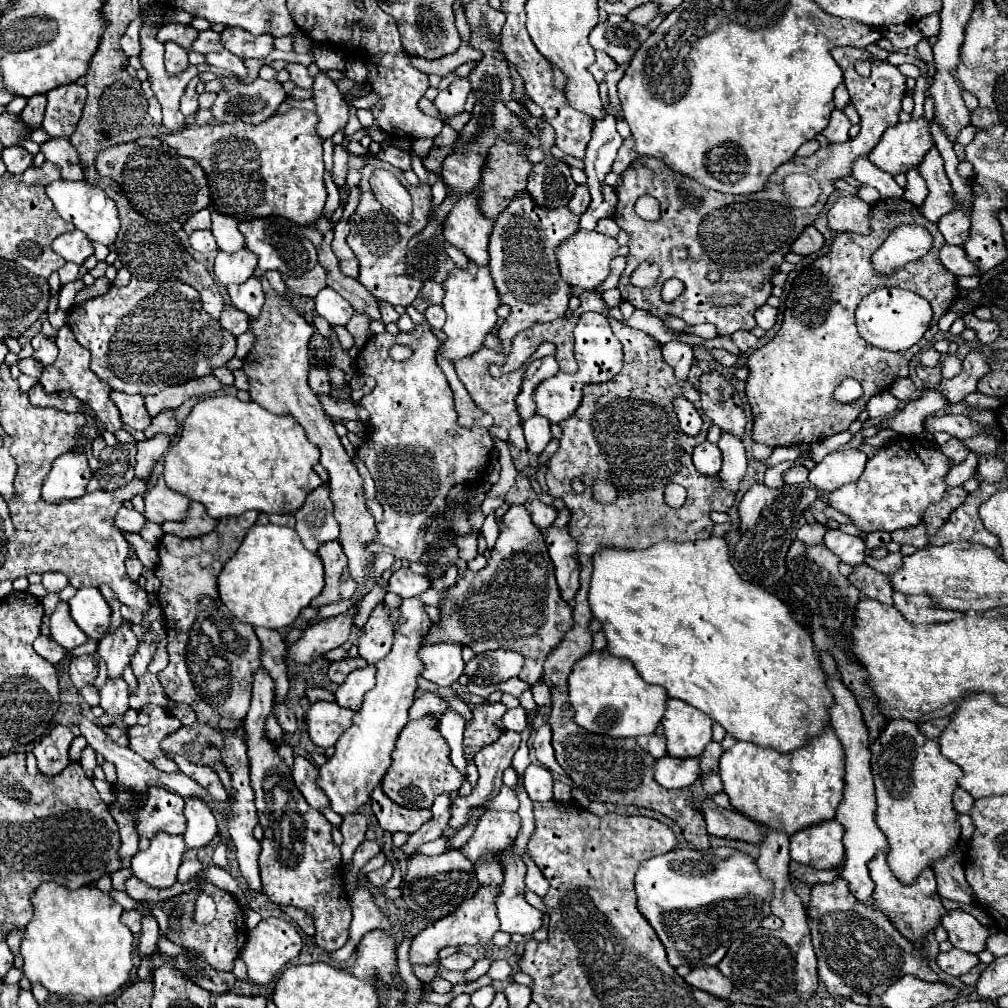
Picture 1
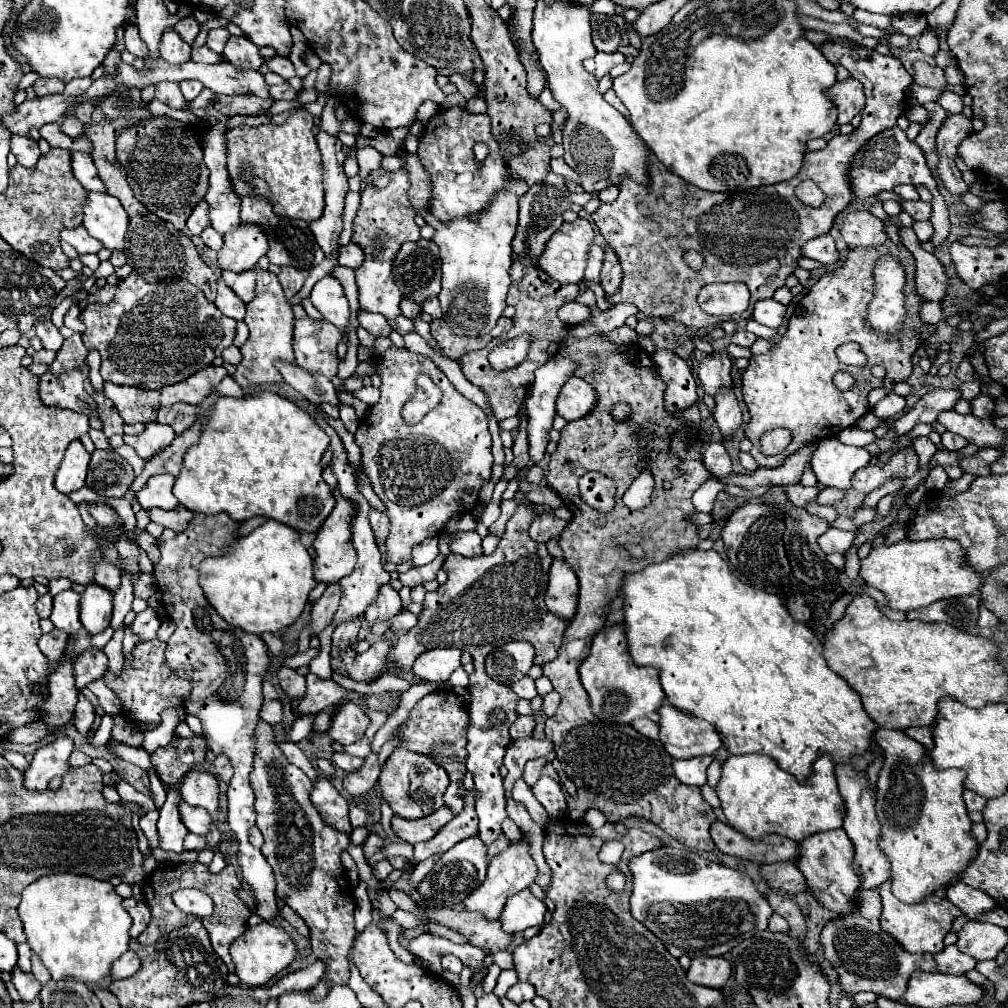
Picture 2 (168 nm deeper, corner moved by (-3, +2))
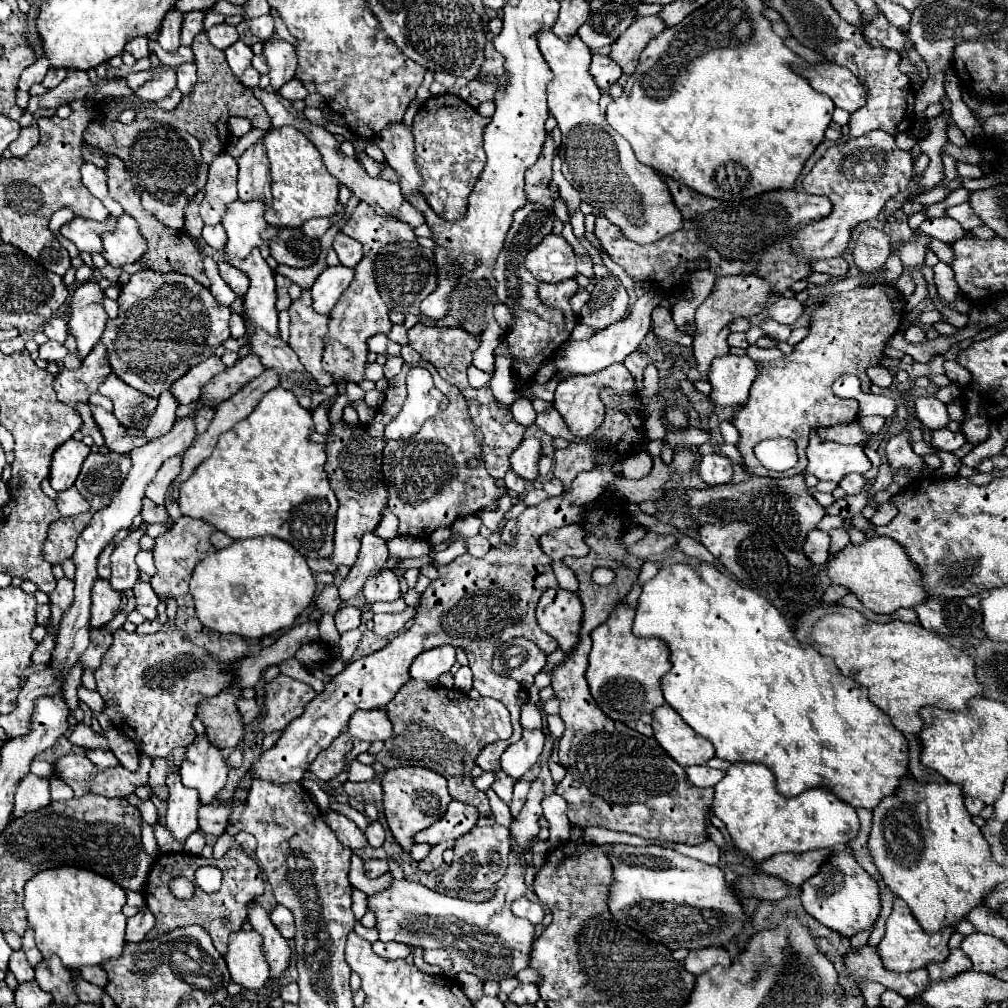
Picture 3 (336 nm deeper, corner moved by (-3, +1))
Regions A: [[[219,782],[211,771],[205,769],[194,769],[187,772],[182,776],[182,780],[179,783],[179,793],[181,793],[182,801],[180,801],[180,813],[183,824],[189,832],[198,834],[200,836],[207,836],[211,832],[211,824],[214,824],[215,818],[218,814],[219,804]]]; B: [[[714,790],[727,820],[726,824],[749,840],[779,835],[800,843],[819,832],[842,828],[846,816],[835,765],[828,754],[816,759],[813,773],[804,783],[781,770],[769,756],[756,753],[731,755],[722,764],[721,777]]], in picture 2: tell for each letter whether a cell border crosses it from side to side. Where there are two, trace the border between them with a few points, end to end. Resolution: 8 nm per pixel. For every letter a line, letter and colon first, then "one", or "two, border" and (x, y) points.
A: two, border (182, 801), (184, 800), (191, 805), (203, 807), (214, 818)
B: one

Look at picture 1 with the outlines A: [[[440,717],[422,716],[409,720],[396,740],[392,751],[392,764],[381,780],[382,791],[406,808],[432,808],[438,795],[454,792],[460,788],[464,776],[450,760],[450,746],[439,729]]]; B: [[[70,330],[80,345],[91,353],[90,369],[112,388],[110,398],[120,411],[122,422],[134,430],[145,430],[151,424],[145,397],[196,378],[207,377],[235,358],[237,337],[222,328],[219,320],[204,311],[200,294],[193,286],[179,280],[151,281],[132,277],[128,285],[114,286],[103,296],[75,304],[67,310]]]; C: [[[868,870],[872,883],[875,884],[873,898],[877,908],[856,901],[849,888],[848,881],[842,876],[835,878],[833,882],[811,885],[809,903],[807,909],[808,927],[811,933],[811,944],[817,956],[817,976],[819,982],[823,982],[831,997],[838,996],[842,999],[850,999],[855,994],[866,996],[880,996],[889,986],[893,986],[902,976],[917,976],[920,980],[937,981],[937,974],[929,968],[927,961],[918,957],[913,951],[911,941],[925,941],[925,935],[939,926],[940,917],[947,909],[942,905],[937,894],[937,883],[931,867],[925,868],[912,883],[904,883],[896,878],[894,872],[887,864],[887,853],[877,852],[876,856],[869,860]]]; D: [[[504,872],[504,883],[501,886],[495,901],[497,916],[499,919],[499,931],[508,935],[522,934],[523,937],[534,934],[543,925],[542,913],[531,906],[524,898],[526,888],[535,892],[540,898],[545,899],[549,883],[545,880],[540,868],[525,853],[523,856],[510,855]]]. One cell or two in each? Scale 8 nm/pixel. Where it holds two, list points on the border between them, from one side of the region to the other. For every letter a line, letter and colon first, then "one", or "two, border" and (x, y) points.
A: one
B: two, border (113, 391), (139, 393), (144, 397)
C: two, border (878, 910), (894, 925), (910, 941)
D: two, border (521, 856), (526, 866), (524, 877), (526, 887)

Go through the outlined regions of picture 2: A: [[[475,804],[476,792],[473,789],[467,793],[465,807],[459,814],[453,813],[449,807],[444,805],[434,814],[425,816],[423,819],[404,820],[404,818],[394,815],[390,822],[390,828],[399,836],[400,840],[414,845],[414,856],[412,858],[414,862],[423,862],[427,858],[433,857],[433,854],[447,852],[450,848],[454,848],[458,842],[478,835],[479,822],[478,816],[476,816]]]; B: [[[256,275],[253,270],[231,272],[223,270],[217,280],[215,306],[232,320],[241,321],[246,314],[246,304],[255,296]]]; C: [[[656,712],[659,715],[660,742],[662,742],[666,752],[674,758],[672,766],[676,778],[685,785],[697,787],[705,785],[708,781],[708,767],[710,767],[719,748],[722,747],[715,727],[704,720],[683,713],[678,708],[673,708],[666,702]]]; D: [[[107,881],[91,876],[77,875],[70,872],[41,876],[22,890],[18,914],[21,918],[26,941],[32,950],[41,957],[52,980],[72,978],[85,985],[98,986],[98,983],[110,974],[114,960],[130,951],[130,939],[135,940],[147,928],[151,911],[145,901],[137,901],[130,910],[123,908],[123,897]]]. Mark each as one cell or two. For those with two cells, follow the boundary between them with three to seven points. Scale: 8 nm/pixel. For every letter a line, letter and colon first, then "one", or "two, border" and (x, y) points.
A: two, border (456, 815), (435, 835), (425, 841), (418, 841), (413, 844)
B: two, border (221, 279), (233, 292), (245, 305)
C: two, border (712, 757), (710, 755), (700, 755), (674, 760)
D: two, border (128, 911), (131, 919), (128, 929), (128, 936), (130, 938)

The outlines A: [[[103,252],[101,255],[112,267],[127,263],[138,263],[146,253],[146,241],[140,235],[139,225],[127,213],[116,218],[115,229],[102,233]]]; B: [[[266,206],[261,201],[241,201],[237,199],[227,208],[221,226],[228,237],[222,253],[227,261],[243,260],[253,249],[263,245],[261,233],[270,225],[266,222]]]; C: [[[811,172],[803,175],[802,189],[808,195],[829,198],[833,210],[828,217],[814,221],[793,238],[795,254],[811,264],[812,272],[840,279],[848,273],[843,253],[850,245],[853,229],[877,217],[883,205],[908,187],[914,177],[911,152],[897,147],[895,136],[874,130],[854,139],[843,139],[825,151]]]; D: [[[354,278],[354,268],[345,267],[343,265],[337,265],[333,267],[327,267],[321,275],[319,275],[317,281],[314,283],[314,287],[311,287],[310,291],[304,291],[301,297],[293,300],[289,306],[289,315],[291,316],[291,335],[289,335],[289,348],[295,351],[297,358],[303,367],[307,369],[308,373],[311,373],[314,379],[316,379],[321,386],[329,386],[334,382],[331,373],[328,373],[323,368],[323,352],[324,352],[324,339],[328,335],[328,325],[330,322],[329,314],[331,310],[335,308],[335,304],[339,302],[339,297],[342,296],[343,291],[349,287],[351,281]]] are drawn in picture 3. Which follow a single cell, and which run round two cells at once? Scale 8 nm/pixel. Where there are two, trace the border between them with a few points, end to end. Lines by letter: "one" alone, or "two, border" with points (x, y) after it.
A: one
B: one
C: two, border (841, 256), (815, 259), (811, 264)
D: two, border (310, 291), (312, 306), (327, 316)

